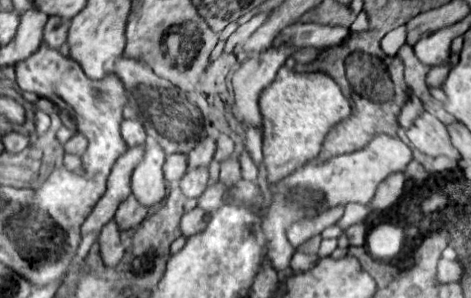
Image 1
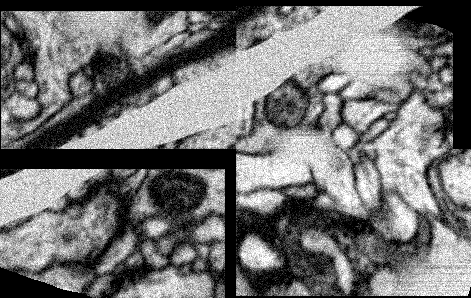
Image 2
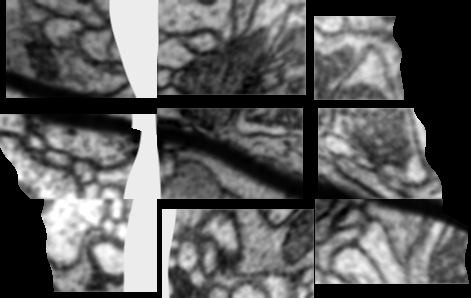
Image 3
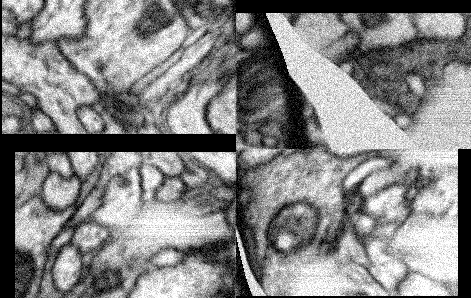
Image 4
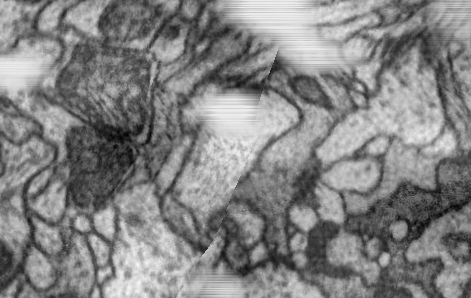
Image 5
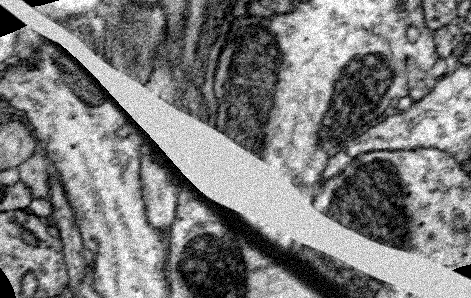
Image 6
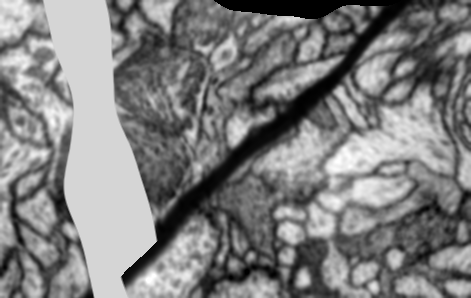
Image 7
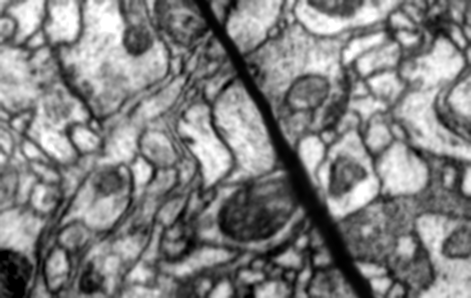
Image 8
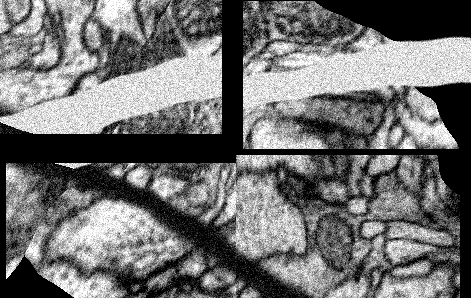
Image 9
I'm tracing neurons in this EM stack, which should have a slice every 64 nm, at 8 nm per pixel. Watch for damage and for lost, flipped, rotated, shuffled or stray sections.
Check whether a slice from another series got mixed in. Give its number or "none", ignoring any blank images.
6

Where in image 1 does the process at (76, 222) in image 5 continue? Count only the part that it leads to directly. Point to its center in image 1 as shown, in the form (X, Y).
(175, 169)

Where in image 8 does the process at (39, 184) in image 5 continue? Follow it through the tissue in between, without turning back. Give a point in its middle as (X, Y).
(85, 140)

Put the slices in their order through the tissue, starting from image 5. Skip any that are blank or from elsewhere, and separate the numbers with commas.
5, 7, 3, 9, 1, 2, 4, 8

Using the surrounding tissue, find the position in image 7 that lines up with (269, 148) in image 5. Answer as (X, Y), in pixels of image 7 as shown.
(263, 157)

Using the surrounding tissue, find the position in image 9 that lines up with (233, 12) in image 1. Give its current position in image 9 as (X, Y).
(290, 37)

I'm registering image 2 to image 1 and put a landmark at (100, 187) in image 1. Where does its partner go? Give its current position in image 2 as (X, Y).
(29, 126)

